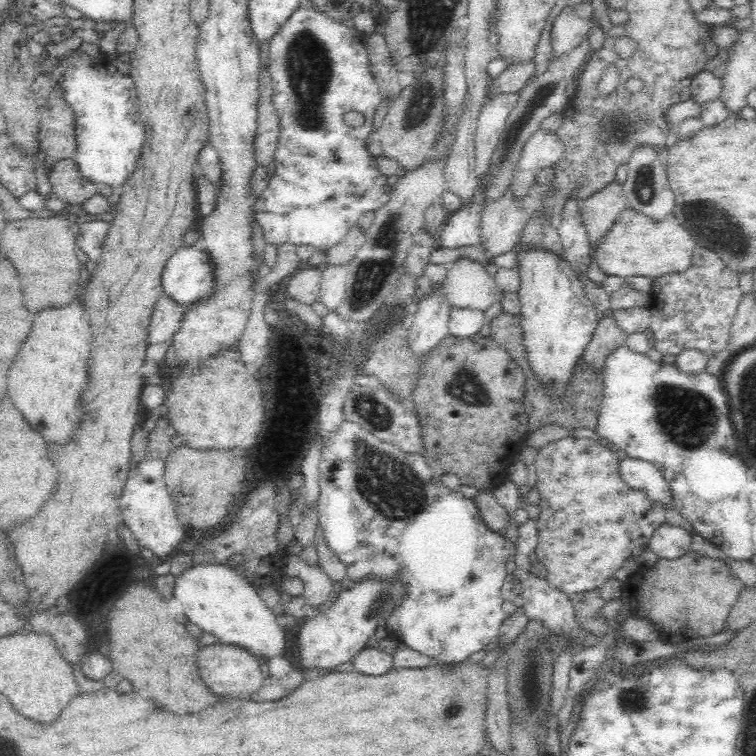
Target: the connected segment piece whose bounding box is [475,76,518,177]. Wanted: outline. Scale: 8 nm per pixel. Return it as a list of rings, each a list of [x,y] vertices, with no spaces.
[[[489,76],[488,91],[482,100],[482,108],[477,118],[475,162],[478,177],[487,172],[508,115],[518,100],[516,93],[497,92],[497,88],[493,86],[494,79],[495,77]]]

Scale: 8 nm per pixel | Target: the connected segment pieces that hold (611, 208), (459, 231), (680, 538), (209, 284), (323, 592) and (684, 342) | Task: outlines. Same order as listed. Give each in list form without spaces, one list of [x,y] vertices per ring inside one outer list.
[[[617,182],[611,183],[606,189],[586,198],[580,204],[582,228],[586,231],[592,247],[606,234],[607,230],[610,230],[618,214],[628,208],[623,186]]]
[[[478,187],[474,194],[474,206],[463,206],[451,213],[437,233],[437,245],[442,248],[460,248],[478,245],[480,240],[480,212],[486,204],[483,188]]]
[[[667,522],[662,523],[654,531],[648,548],[659,558],[674,560],[692,550],[690,547],[692,535],[692,532],[682,527],[670,525]]]
[[[199,243],[182,245],[166,264],[162,271],[163,292],[180,304],[198,303],[213,297],[217,289],[218,264],[214,263],[212,254]]]
[[[317,565],[300,566],[298,578],[303,582],[303,594],[306,603],[310,607],[322,606],[332,602],[332,582],[333,580]]]
[[[698,246],[691,256],[691,266],[686,271],[675,271],[652,279],[650,302],[647,308],[650,311],[649,330],[653,333],[654,343],[651,345],[655,356],[672,354],[677,355],[682,350],[697,348],[709,357],[724,350],[728,342],[728,330],[737,313],[743,293],[740,289],[739,276],[708,248]]]

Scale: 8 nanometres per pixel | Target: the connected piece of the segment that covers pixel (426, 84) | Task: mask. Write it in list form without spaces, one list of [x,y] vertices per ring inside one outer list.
[[[443,62],[415,71],[412,83],[402,88],[392,98],[386,118],[375,132],[375,141],[380,142],[383,156],[396,161],[404,170],[413,171],[422,167],[430,156],[435,137],[440,130],[442,105],[445,91],[445,65]]]

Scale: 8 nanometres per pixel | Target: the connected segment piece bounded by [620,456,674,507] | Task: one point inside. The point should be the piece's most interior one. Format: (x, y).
(640, 474)

